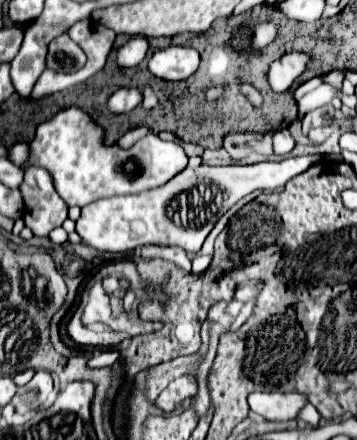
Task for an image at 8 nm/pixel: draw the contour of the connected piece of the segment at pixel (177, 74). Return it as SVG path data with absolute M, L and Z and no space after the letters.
M168 46L152 54L152 74L164 80L186 80L198 68L200 54L188 46Z

